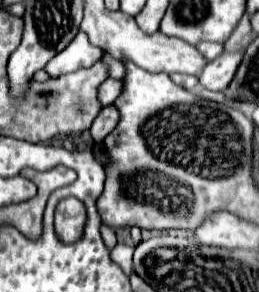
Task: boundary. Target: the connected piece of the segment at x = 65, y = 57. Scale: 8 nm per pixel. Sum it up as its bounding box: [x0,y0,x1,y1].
[46,31,104,77]

